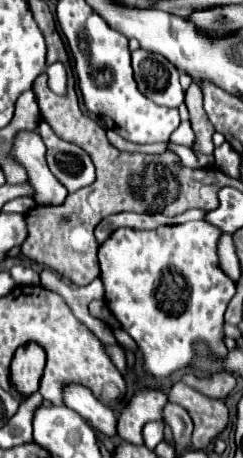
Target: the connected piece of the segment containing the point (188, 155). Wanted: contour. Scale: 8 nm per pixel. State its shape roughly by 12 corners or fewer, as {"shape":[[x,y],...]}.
{"shape":[[167,144],[167,150],[177,154],[185,166],[197,168],[193,150]]}

